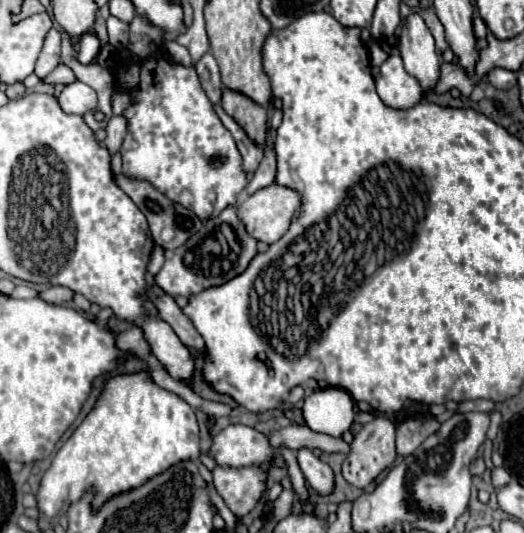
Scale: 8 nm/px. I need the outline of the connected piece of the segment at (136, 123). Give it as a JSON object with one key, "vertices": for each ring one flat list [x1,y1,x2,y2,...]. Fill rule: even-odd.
{"vertices":[[157,52,145,62,145,68,139,68,139,84,129,94,133,102,123,112,129,122,121,146,123,174,149,182,169,200,193,210,201,220,215,218,221,210,233,206,247,186,247,174,241,168,235,140,201,90,193,66,169,62]]}

